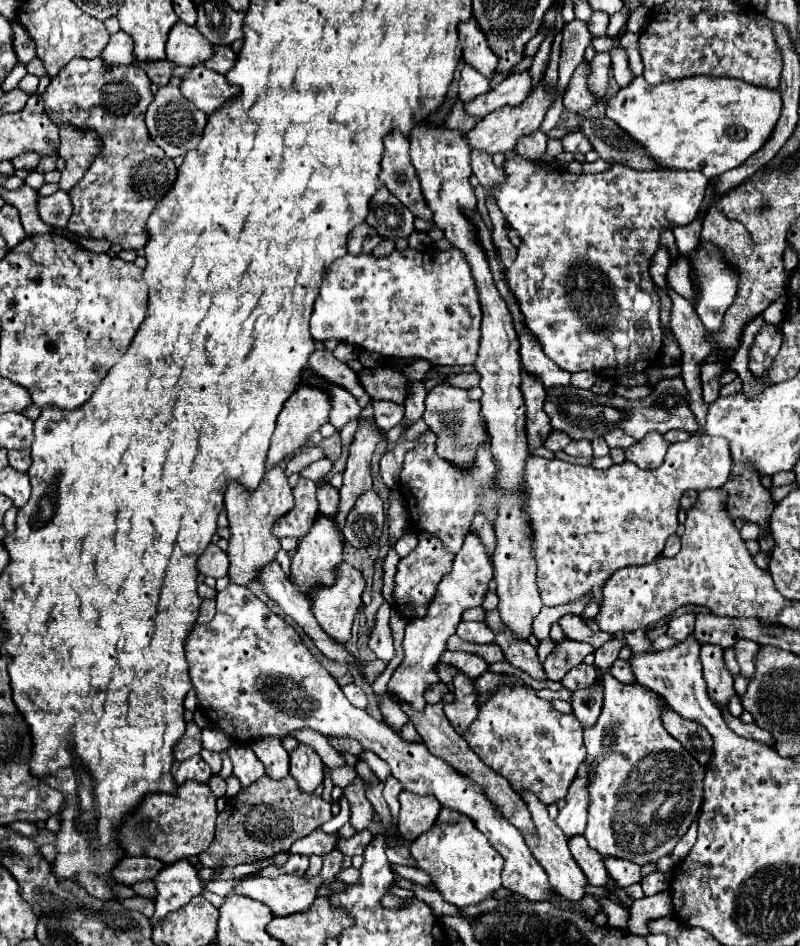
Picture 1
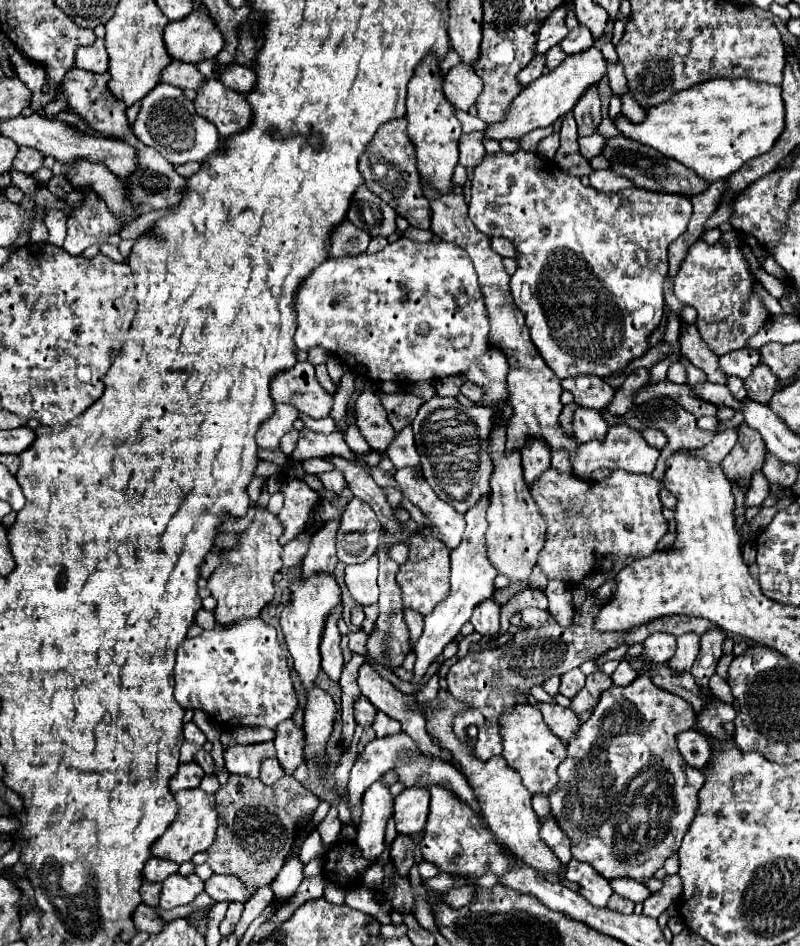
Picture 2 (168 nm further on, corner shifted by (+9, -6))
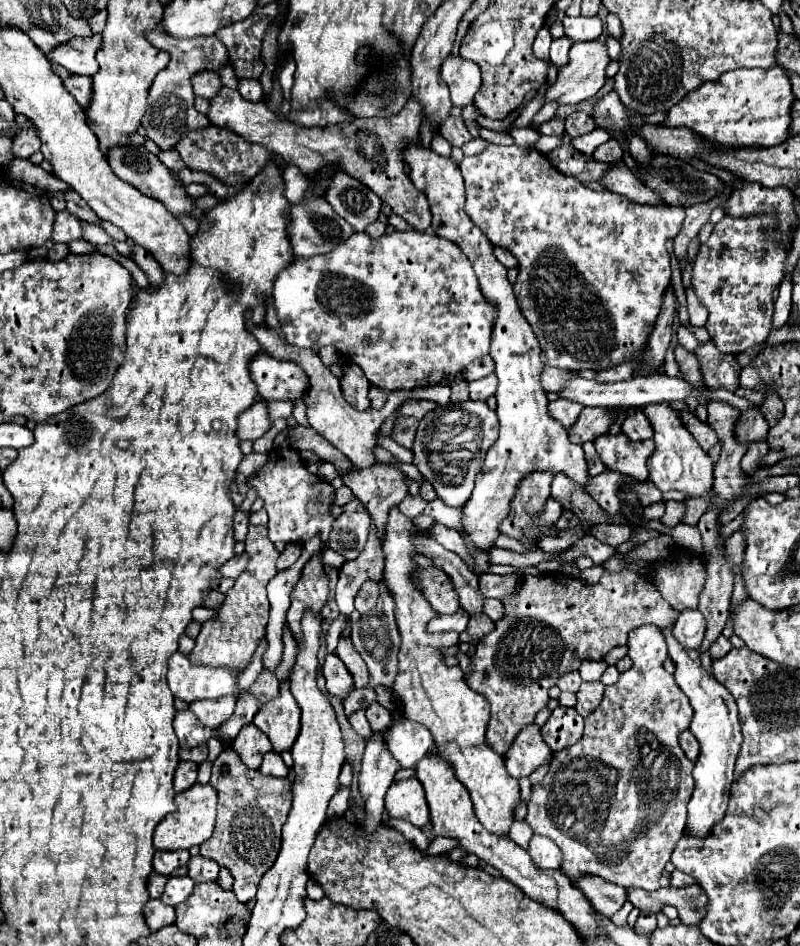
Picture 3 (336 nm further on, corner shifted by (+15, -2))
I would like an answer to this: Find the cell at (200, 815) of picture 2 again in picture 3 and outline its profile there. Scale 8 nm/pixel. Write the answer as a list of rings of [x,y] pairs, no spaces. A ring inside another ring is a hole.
[[[193,784],[189,790],[179,792],[175,796],[177,810],[167,814],[159,826],[155,828],[153,844],[157,850],[189,850],[191,846],[203,844],[207,838],[211,838],[213,826],[215,826],[215,804],[217,804],[217,792],[209,784]]]

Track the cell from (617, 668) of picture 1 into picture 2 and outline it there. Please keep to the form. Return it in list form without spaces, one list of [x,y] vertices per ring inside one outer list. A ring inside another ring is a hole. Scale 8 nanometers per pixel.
[[[621,660],[621,662],[619,662],[619,668],[615,670],[615,674],[613,674],[611,678],[613,678],[613,684],[617,684],[617,686],[627,686],[627,684],[631,684],[631,682],[637,678],[637,672],[635,672],[635,668],[633,668],[629,662]]]

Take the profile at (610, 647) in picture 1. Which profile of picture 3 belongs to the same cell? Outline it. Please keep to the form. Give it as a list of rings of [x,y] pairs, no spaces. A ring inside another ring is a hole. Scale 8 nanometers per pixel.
[[[583,682],[579,692],[577,692],[577,706],[575,710],[581,716],[589,716],[601,702],[605,686],[601,682]]]

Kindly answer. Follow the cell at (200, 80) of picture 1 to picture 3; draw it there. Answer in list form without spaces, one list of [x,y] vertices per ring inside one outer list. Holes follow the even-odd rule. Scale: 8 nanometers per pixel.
[[[221,86],[217,96],[209,100],[207,118],[217,128],[229,128],[249,142],[271,148],[287,164],[295,164],[301,172],[311,176],[327,164],[339,164],[343,172],[369,186],[385,204],[393,208],[415,230],[425,230],[431,224],[427,196],[413,186],[405,174],[403,154],[419,138],[421,106],[409,98],[405,108],[389,118],[357,118],[351,124],[331,124],[325,128],[305,128],[277,118],[263,102],[249,102],[237,90]]]

